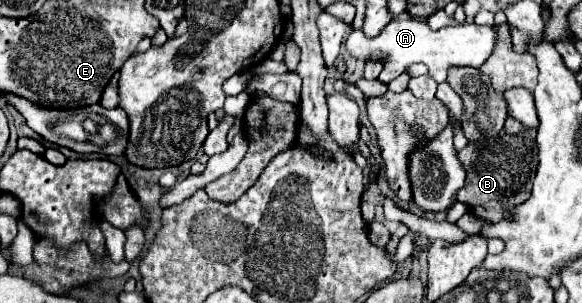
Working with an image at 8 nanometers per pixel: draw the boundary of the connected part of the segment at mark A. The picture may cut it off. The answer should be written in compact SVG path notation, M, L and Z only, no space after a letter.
M402 16L402 18L390 20L384 26L384 30L374 38L366 36L362 30L352 30L344 42L344 48L356 60L380 62L384 66L380 74L380 82L384 84L398 78L408 66L420 64L420 62L428 66L428 74L436 82L444 82L446 72L452 66L480 68L484 64L484 60L494 50L494 30L492 26L478 26L478 24L458 24L458 26L446 26L440 30L432 30L428 22L422 18Z

